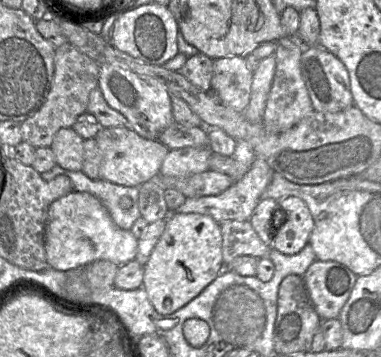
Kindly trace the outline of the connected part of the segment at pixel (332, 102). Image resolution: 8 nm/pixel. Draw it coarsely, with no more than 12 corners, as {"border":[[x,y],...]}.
{"border":[[304,47],[301,71],[314,110],[354,105],[348,70]]}

